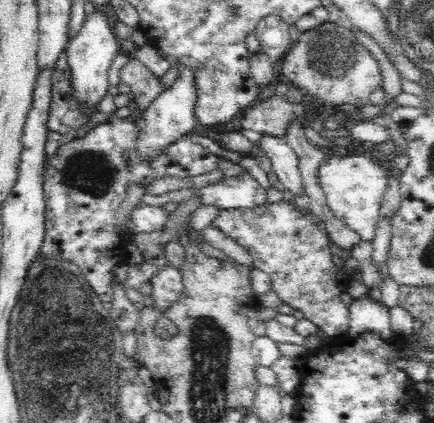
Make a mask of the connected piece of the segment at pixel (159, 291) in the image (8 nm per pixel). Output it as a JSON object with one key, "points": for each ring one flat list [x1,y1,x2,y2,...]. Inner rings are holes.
{"points":[[167,264,161,267,151,279,150,298,153,299,154,307,159,311,165,311,175,303,183,289,182,275,178,268]]}

